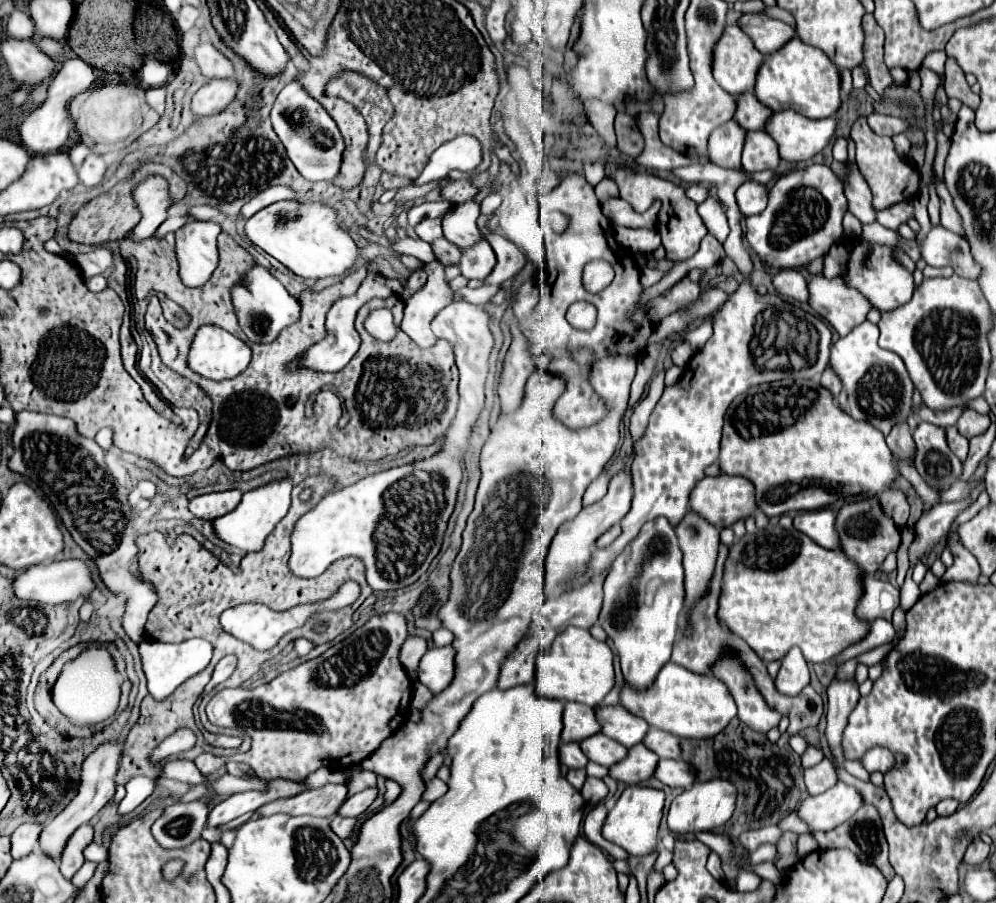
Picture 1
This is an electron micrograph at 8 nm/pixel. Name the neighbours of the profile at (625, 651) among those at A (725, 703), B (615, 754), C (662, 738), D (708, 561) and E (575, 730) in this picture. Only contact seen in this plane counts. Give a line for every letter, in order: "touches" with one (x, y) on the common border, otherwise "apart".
A: touches (647, 686)
B: apart
C: apart
D: touches (682, 566)
E: apart

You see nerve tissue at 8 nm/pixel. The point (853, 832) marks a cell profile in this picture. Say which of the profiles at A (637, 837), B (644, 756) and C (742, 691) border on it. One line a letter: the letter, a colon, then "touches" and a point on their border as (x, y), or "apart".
A: apart
B: apart
C: apart

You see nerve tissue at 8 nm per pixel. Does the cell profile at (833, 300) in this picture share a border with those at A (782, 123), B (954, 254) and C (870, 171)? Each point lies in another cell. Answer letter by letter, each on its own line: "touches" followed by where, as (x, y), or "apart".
A: apart
B: apart
C: apart

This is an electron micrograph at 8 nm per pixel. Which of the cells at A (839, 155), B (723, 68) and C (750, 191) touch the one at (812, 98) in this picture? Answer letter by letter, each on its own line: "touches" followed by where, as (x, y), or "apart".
A: apart
B: touches (756, 73)
C: apart

